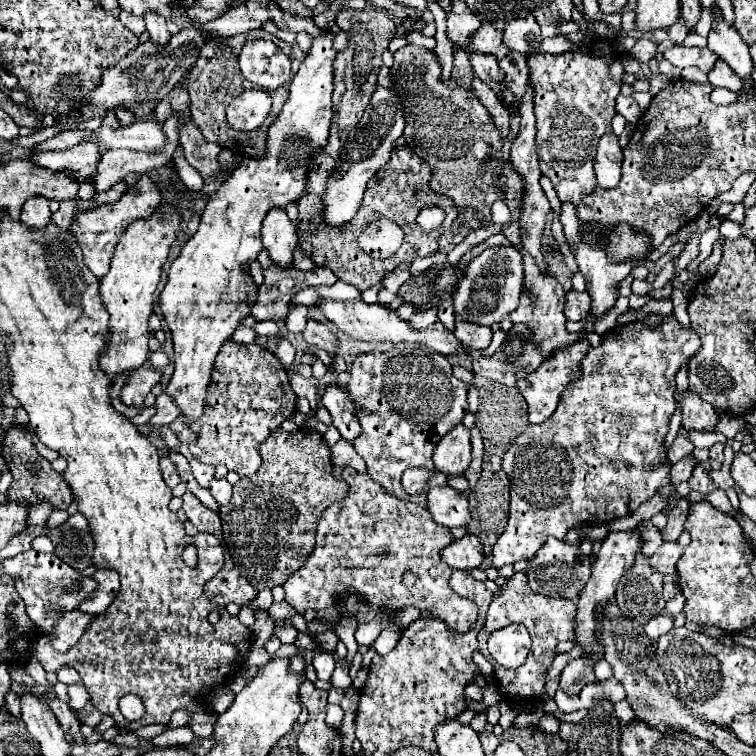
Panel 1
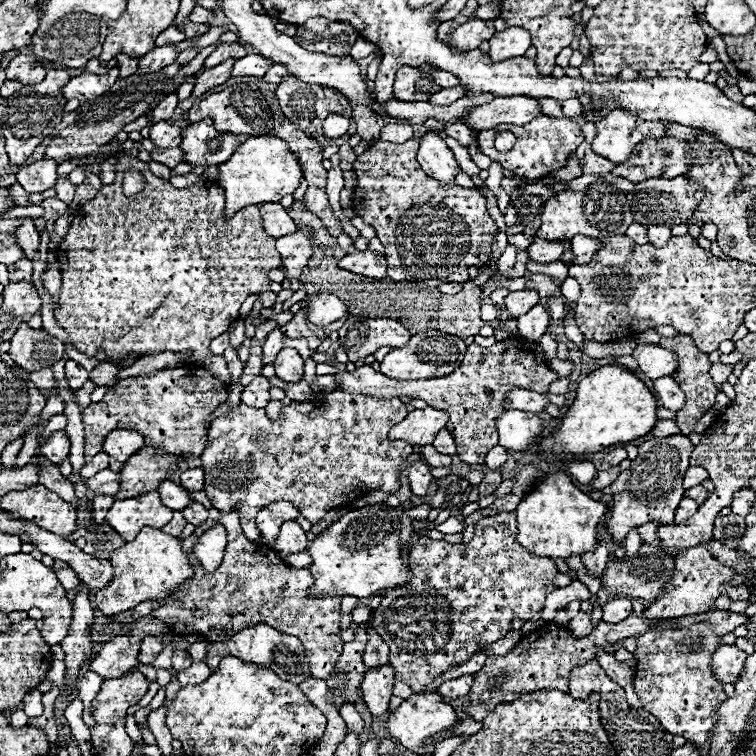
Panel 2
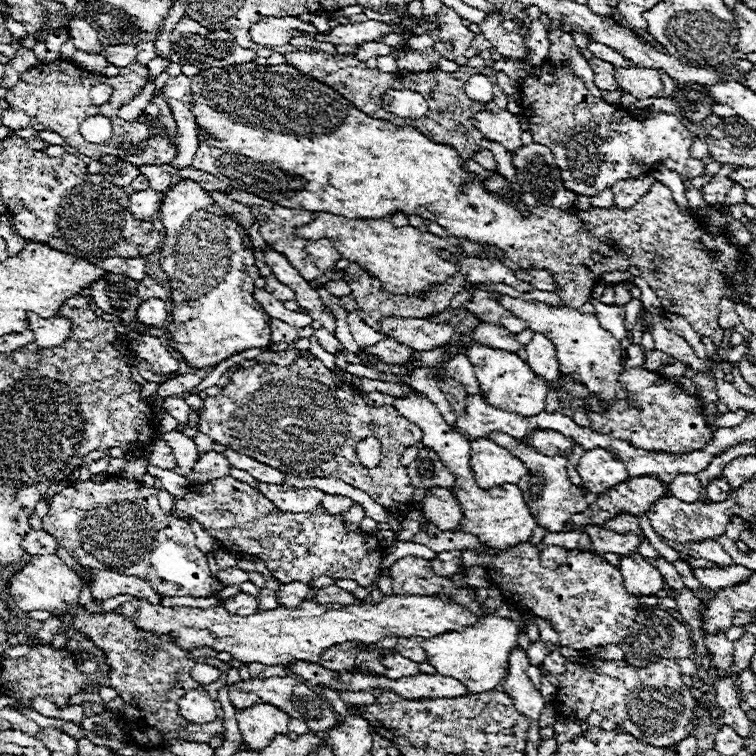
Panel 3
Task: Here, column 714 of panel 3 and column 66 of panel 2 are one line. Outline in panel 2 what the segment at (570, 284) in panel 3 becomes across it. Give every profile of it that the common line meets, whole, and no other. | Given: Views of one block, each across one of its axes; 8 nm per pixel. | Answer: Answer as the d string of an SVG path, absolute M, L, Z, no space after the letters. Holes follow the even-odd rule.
M122 156L116 164L116 182L102 186L96 198L78 210L56 252L62 270L62 292L60 308L54 310L54 316L70 334L76 350L98 360L124 360L130 352L140 356L164 350L192 352L198 366L229 384L225 358L212 356L208 346L238 320L240 306L250 294L270 290L268 272L280 266L280 254L276 250L276 238L262 230L258 206L248 206L236 212L234 218L222 218L222 212L224 190L212 180L178 190L168 180L156 178L146 162ZM130 168L138 170L146 184L142 192L124 196L122 180Z

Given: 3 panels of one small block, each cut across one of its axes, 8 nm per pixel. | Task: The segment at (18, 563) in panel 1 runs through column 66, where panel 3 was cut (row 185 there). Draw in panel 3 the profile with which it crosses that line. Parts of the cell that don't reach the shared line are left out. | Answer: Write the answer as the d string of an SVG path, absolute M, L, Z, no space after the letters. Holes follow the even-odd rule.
M544 58L538 68L552 72L556 82L544 84L538 80L538 74L524 78L520 82L522 114L530 124L534 142L542 142L552 150L562 170L566 190L580 196L596 196L618 180L630 180L650 172L658 162L676 170L684 182L704 174L702 160L690 156L692 134L680 118L666 112L652 112L646 120L634 120L626 110L618 110L606 100L594 98L572 72L568 60L552 64Z

